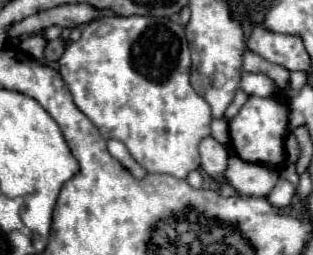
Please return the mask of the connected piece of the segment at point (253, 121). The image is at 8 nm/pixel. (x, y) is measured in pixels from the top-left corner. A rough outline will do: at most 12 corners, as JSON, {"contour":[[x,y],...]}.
{"contour":[[250,96],[230,120],[234,152],[282,168],[288,104]]}

